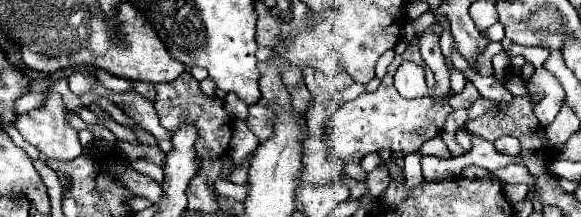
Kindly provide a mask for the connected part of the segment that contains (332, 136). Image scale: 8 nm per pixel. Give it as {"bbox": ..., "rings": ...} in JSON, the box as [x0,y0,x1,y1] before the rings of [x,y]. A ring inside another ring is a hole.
{"bbox":[324,44,452,162],"rings":[[[410,44],[402,56],[396,56],[392,64],[388,66],[386,76],[382,78],[382,84],[376,92],[360,94],[356,100],[350,100],[338,108],[338,112],[326,120],[324,126],[324,136],[328,144],[328,156],[334,160],[342,162],[360,162],[366,154],[378,152],[378,150],[404,150],[404,152],[416,152],[426,140],[434,138],[438,132],[442,132],[446,116],[452,112],[452,106],[448,100],[444,104],[436,104],[434,98],[424,96],[424,98],[402,98],[394,90],[394,72],[396,68],[412,60],[414,64],[422,66],[426,72],[426,84],[432,88],[434,86],[434,74],[426,66],[426,62],[420,56],[418,44]]]}

